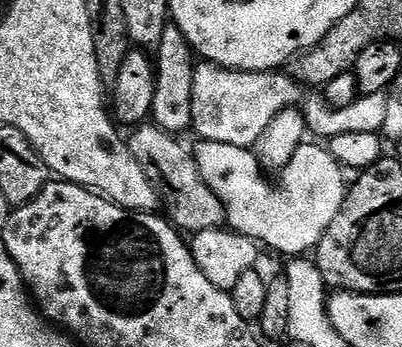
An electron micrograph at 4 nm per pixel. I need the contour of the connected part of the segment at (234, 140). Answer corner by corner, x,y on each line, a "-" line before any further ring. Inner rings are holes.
198,63
193,91
192,131
198,132
201,140
252,149
277,114
302,103
301,92
302,85
281,70
239,72
236,68
220,68
218,64

